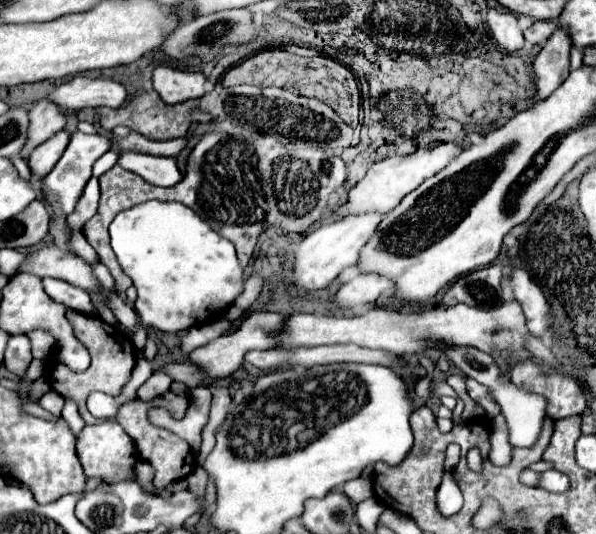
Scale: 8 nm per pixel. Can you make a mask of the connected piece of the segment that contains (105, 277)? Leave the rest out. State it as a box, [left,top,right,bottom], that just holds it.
[92,261,115,289]

